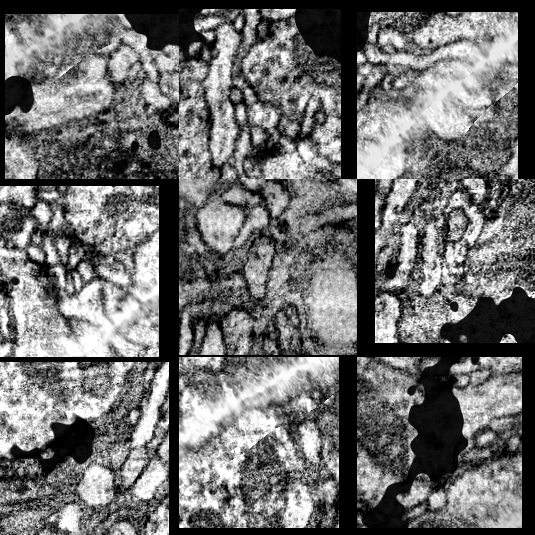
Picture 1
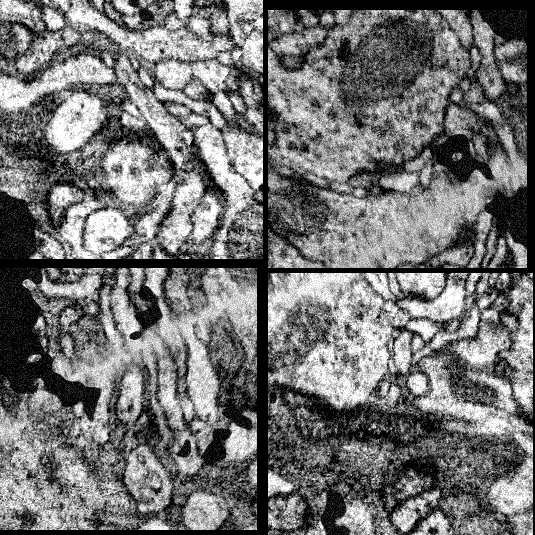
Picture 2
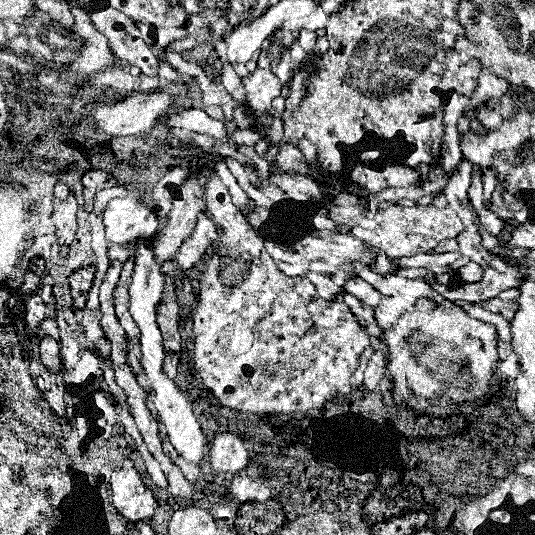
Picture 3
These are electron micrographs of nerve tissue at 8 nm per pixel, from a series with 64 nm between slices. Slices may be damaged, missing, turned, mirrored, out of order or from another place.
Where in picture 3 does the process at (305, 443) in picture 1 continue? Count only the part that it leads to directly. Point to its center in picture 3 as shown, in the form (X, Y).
(201, 241)

